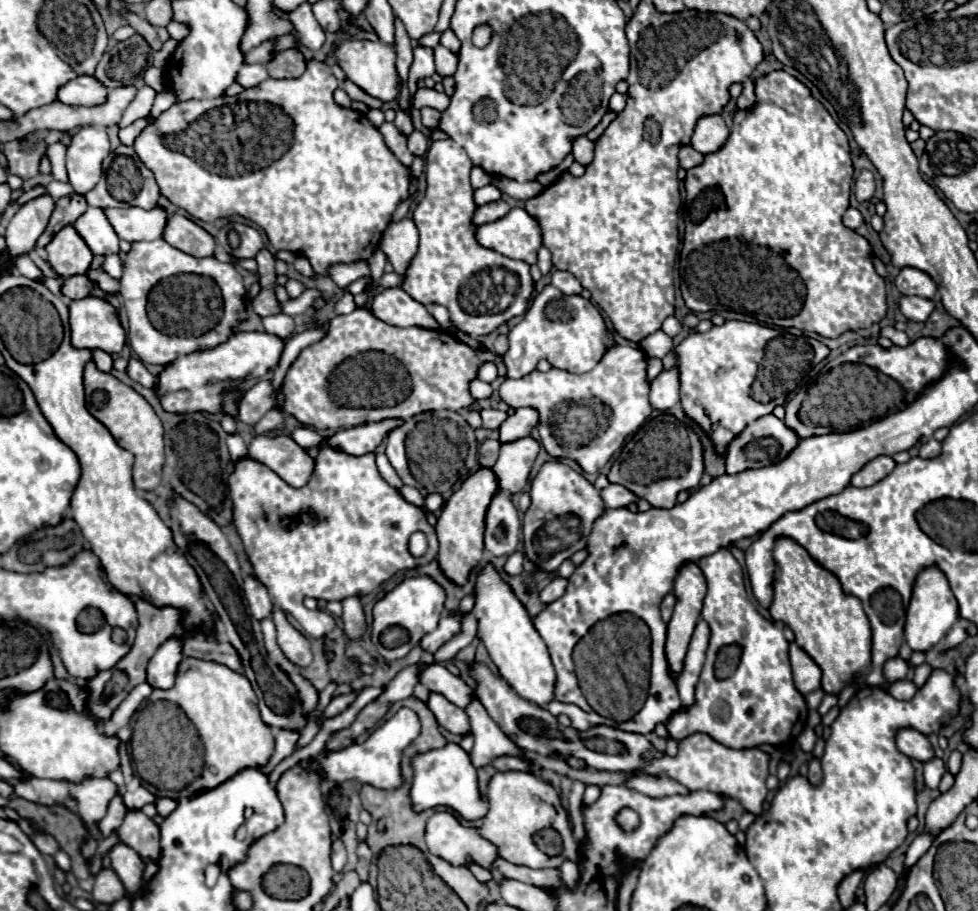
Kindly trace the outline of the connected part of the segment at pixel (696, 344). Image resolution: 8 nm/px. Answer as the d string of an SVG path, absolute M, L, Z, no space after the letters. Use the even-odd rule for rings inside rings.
M727 320L721 326L711 326L711 330L703 332L703 334L691 334L687 336L677 348L677 370L679 370L679 382L681 382L681 406L683 412L695 420L701 430L711 438L713 448L717 452L717 456L725 458L727 456L727 448L729 444L747 428L747 424L755 422L757 418L771 414L774 408L778 405L775 398L781 394L781 386L787 384L785 378L775 378L775 376L765 376L765 374L775 374L773 370L809 370L809 362L801 362L801 358L793 358L793 354L781 354L781 331L776 328L761 326L755 322L741 322L741 320ZM769 354L769 358L765 358L765 362L769 362L769 366L765 366L763 362L763 376L765 376L765 390L773 400L767 404L753 402L753 398L749 398L749 386L753 384L753 378L757 376L757 368L761 358Z

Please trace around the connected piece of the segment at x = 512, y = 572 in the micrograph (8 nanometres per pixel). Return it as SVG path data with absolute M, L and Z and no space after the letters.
M517 551L513 553L511 556L509 556L504 565L504 573L509 576L515 576L520 574L523 570L524 560L524 554L522 551Z

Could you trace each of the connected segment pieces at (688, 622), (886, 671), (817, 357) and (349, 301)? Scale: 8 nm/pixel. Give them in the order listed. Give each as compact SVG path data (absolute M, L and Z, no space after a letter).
M685 562L679 572L677 572L677 578L675 578L675 598L677 598L677 604L675 604L675 612L671 616L671 622L667 624L667 644L665 644L665 652L667 652L667 660L669 660L669 668L673 670L673 676L677 678L677 674L681 672L681 666L683 666L683 658L685 658L685 652L687 652L687 646L689 646L689 640L691 640L691 634L695 630L695 624L701 616L701 606L703 606L703 598L705 598L705 592L707 592L707 582L705 582L705 576L701 572L701 568L697 566L697 562Z
M899 656L897 658L891 658L889 662L885 662L885 666L883 666L883 678L885 678L883 688L889 688L897 680L905 680L907 678L907 672L909 672L909 666Z
M809 338L808 342L809 344L811 344L813 352L815 352L814 358L812 360L813 365L818 364L829 355L830 353L829 348L825 346L822 342L812 338Z
M345 288L341 300L337 300L337 304L335 304L335 314L351 314L355 308L357 308L357 306L355 306L353 294Z

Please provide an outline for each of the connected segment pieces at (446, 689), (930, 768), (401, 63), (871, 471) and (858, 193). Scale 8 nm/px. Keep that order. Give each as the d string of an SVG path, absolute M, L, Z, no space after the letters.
M425 664L419 672L419 682L431 690L443 694L447 700L465 708L465 702L473 696L473 690L457 676L453 676L443 664Z
M935 756L925 762L925 784L929 788L937 788L943 774L945 774L945 762L941 758Z
M395 20L395 54L397 54L397 74L401 82L401 98L407 98L407 76L413 62L413 46L409 36L405 34L405 26L401 26L401 20Z
M877 456L875 460L867 462L853 478L851 478L851 486L857 488L867 488L877 484L879 480L883 480L891 470L895 468L895 462L891 456Z
M863 170L855 180L855 198L859 202L869 200L875 194L875 176L869 170Z

